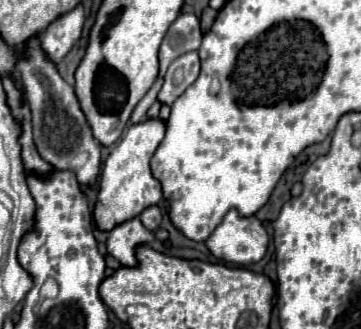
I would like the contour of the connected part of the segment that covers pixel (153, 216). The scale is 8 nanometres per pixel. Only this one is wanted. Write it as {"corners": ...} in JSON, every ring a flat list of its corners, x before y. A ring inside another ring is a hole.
{"corners":[[150,206,150,208,146,208,146,210,140,214,140,220,142,220,142,224,144,224,148,230,154,232,154,230,160,226,162,212,160,212,158,206]]}

